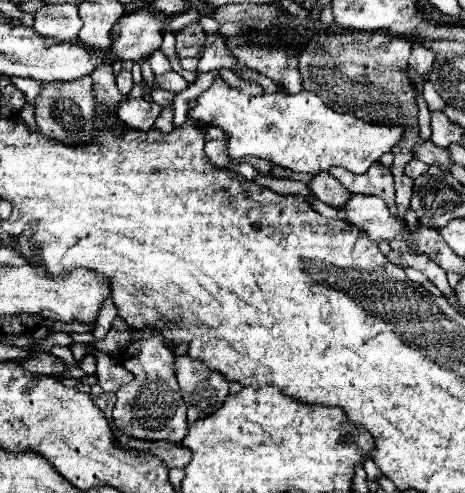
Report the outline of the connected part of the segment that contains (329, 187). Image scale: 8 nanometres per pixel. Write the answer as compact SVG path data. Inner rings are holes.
M329 174L313 176L313 182L309 186L311 186L313 194L321 202L325 202L327 206L331 206L335 210L343 208L349 202L349 198L351 198L351 192L341 182L337 182L333 176L329 176Z

